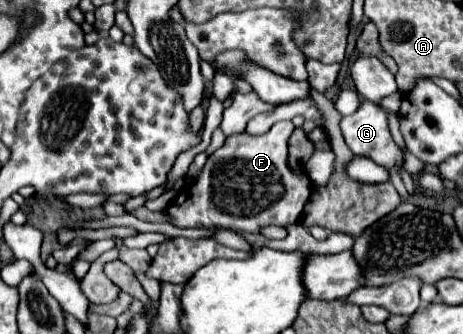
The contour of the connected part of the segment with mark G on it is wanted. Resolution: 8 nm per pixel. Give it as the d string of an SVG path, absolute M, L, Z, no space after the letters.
M364 101L362 107L358 107L358 111L354 115L342 117L340 129L342 129L342 135L344 135L346 145L352 149L354 155L362 155L362 157L372 159L374 163L378 163L380 167L384 167L388 173L394 167L398 171L402 171L402 167L404 167L404 151L394 143L392 133L388 129L388 121L384 119L380 105L374 105L370 101Z

